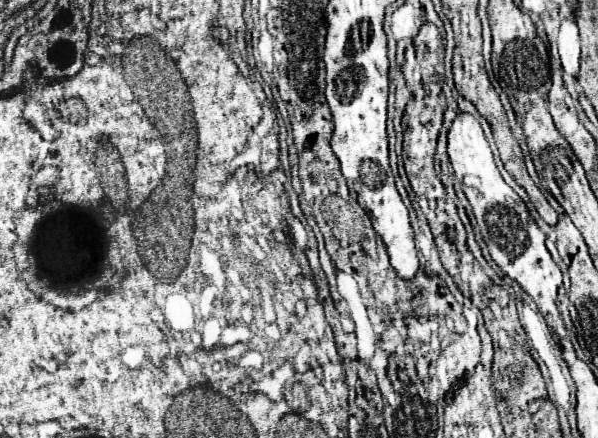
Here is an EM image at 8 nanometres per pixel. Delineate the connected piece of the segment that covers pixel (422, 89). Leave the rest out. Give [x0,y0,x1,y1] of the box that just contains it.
[402,23,446,223]

